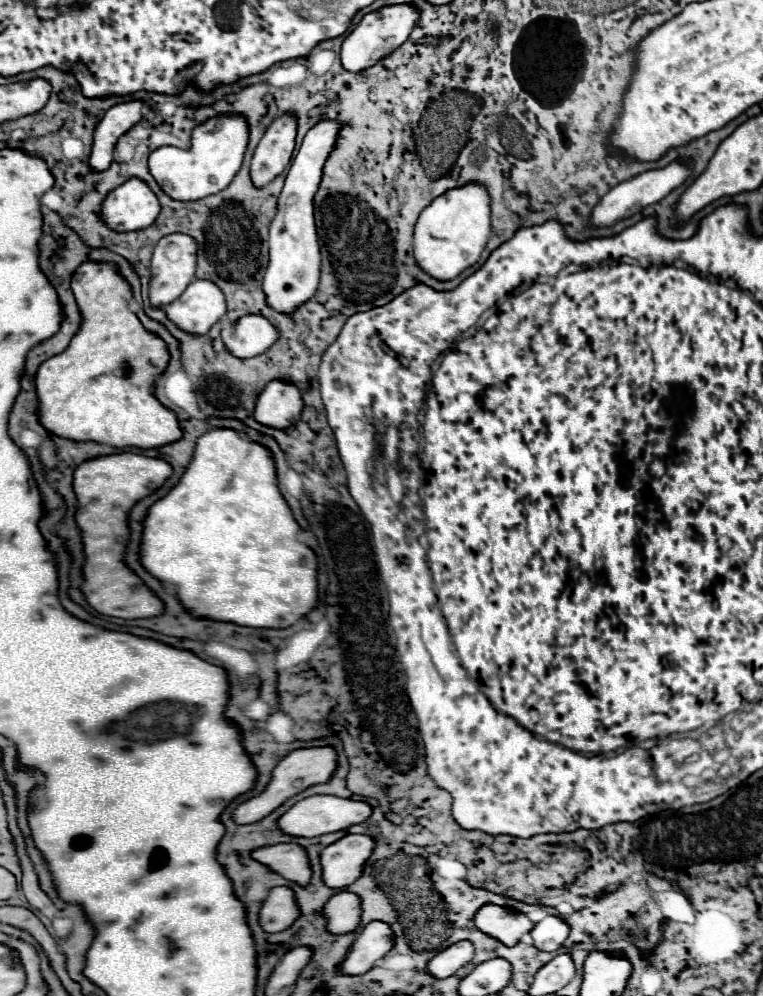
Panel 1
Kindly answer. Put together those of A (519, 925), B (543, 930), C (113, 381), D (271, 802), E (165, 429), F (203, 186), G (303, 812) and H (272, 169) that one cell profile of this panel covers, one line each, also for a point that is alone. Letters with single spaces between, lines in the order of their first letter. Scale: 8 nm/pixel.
A
B
C E
D
F
G
H

